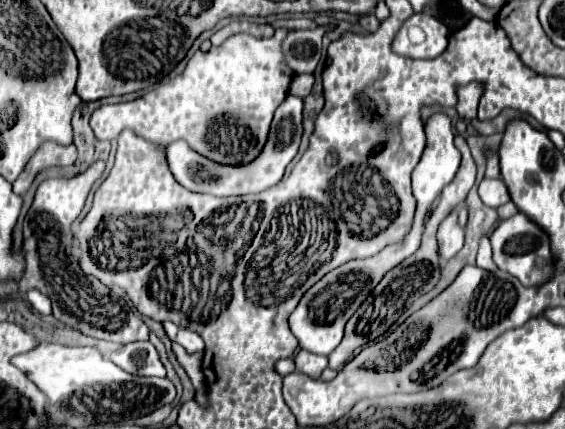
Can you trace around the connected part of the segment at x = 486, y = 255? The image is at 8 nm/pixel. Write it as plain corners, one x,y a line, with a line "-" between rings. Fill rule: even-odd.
484,237
484,239
480,241
476,265
482,267
482,269
486,269
486,271
496,271
496,263
492,261
492,251
490,251
490,239
488,239
488,237

